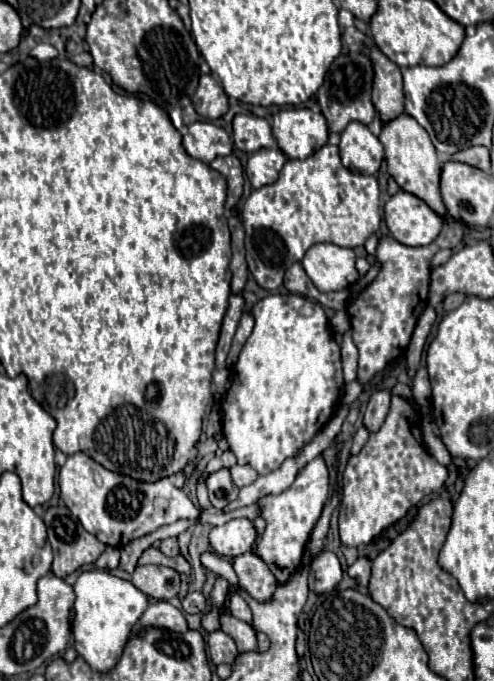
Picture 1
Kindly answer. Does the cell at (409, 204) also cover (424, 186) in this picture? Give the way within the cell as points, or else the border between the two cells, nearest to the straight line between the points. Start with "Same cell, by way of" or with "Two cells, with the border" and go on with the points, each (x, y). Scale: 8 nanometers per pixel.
Two cells, with the border (401, 189), (421, 198), (436, 214), (441, 214), (444, 217)

